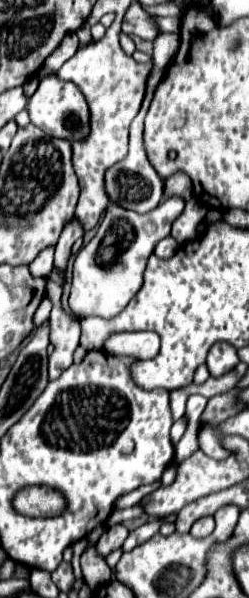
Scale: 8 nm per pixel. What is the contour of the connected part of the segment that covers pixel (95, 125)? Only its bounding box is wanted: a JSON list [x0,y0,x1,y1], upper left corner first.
[57,16,152,230]

